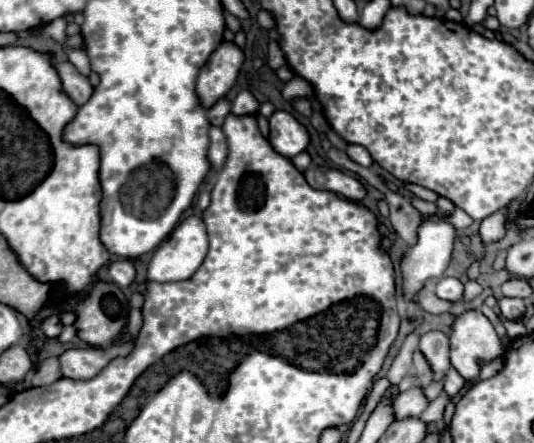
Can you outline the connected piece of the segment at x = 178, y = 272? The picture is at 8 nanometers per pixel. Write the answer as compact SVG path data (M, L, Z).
M189 216L185 218L173 232L171 236L155 250L149 270L147 270L147 280L155 282L177 282L177 280L187 280L193 276L193 272L201 266L205 260L205 254L209 250L209 240L207 240L207 230L203 224L201 216Z

